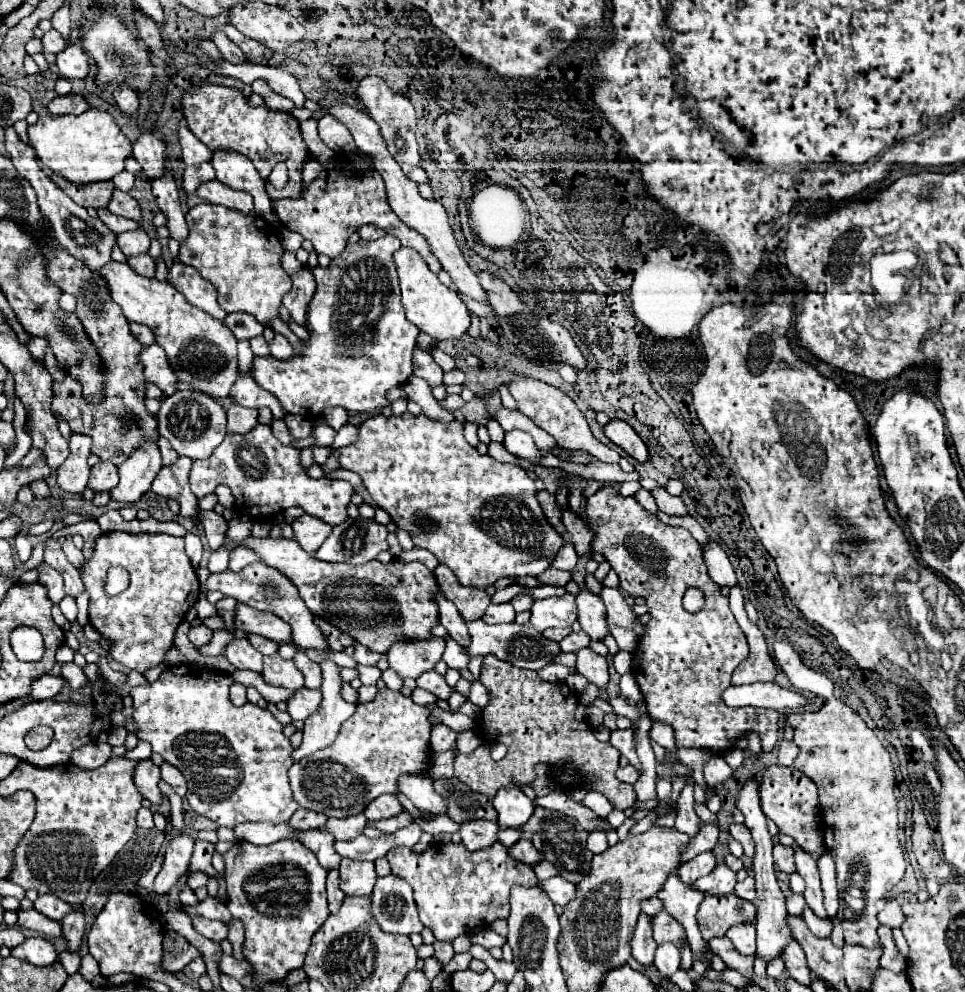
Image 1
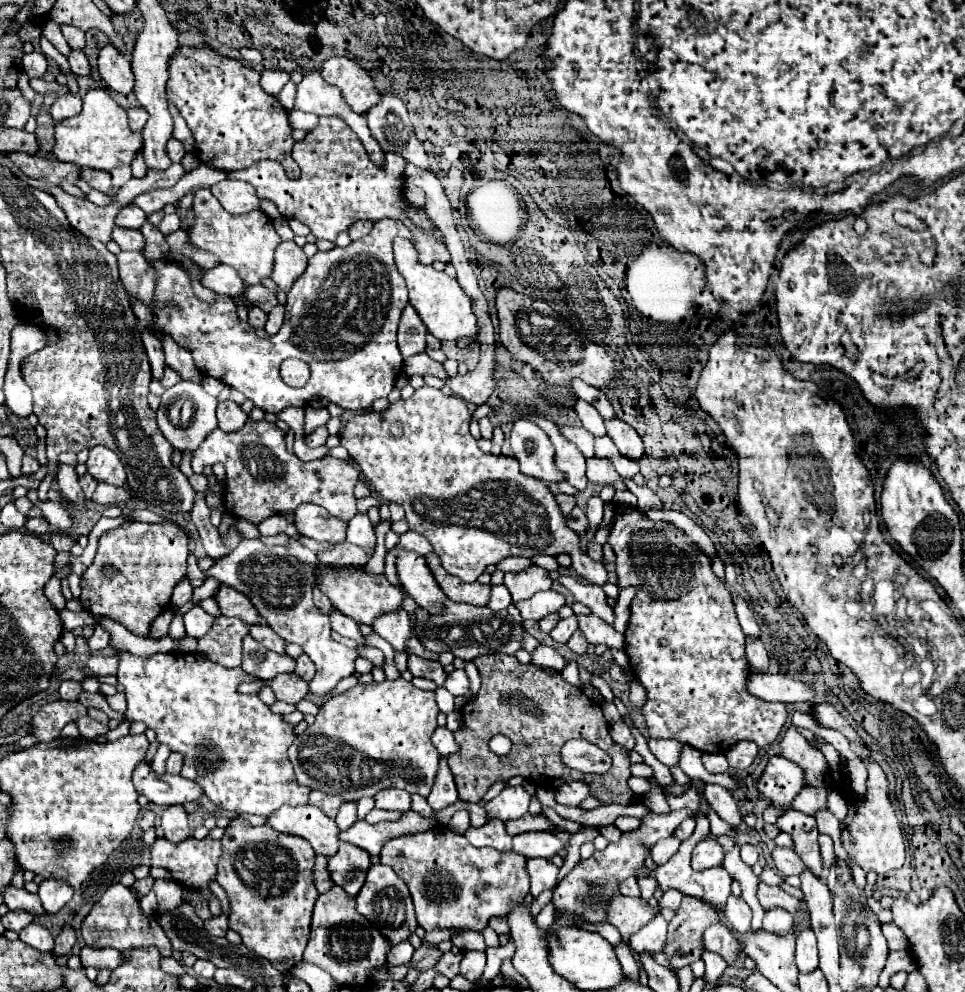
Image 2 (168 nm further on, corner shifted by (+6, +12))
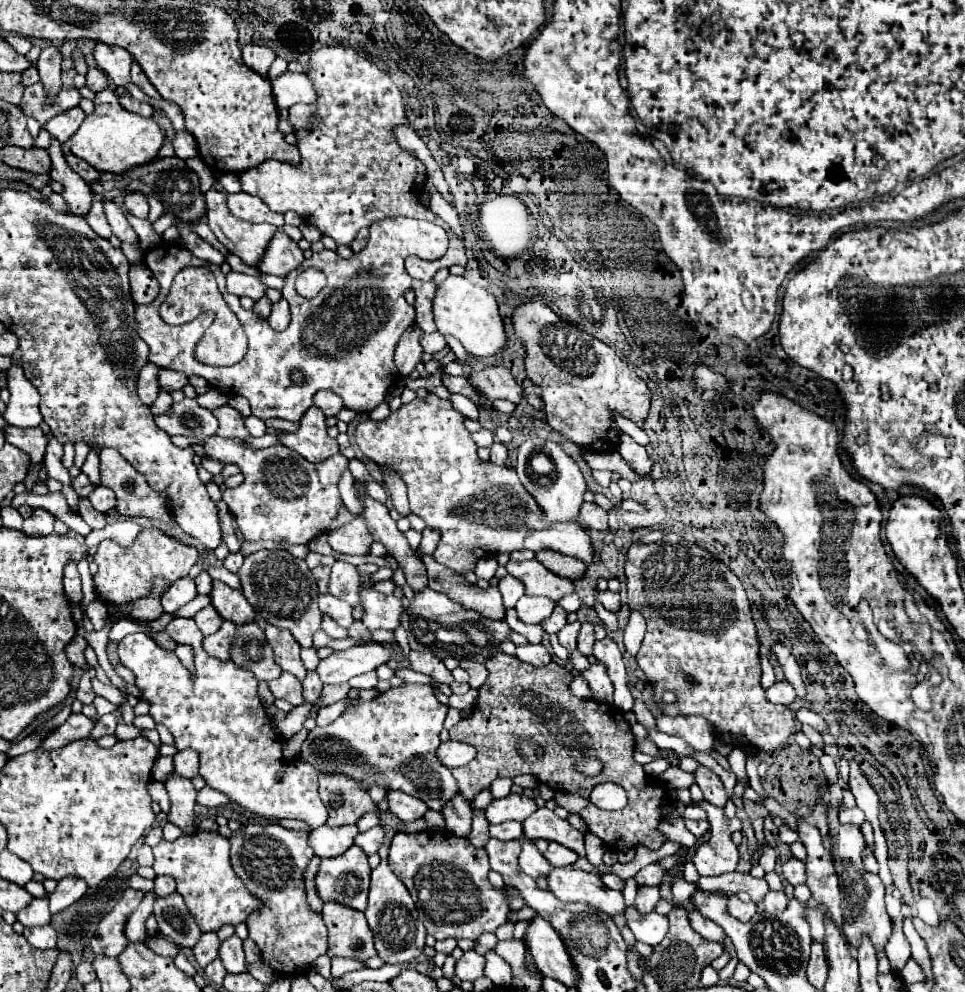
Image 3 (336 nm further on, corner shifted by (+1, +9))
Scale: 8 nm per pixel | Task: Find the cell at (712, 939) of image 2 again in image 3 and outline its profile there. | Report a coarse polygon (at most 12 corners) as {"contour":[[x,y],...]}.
{"contour":[[691,911],[693,929],[707,941],[725,943],[725,931],[717,923]]}

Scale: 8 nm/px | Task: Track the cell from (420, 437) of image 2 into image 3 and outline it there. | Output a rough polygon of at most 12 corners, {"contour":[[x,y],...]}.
{"contour":[[429,393],[355,441],[441,533],[435,561],[549,549],[593,563],[589,531],[549,523],[515,469],[477,457]]}

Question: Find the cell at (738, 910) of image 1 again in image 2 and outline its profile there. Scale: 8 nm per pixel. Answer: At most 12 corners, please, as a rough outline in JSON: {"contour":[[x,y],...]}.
{"contour":[[682,898],[664,954],[678,972],[702,958],[702,932],[720,922],[714,906]]}

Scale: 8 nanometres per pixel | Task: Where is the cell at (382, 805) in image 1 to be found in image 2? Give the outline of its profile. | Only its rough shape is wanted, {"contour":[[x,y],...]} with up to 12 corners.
{"contour":[[386,788],[376,794],[376,808],[408,812],[412,796]]}

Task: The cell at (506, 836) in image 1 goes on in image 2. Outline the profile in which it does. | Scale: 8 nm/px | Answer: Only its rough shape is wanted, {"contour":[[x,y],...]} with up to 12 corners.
{"contour":[[526,812],[522,818],[508,820],[510,836],[524,832],[564,832],[544,814]]}

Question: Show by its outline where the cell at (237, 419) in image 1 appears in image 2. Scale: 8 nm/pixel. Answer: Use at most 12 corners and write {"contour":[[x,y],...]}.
{"contour":[[218,402],[218,428],[236,432],[248,420],[236,402]]}

